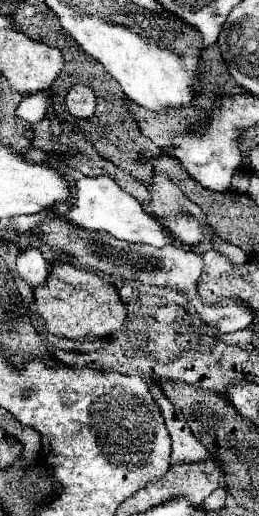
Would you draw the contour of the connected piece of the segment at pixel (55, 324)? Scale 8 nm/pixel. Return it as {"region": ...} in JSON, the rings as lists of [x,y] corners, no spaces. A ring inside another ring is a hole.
{"region":[[[52,263],[52,269],[46,277],[46,285],[34,289],[36,307],[46,321],[48,333],[76,339],[76,341],[90,341],[108,337],[118,331],[126,319],[124,303],[120,301],[118,289],[106,283],[92,271],[76,269],[70,263]]]}

